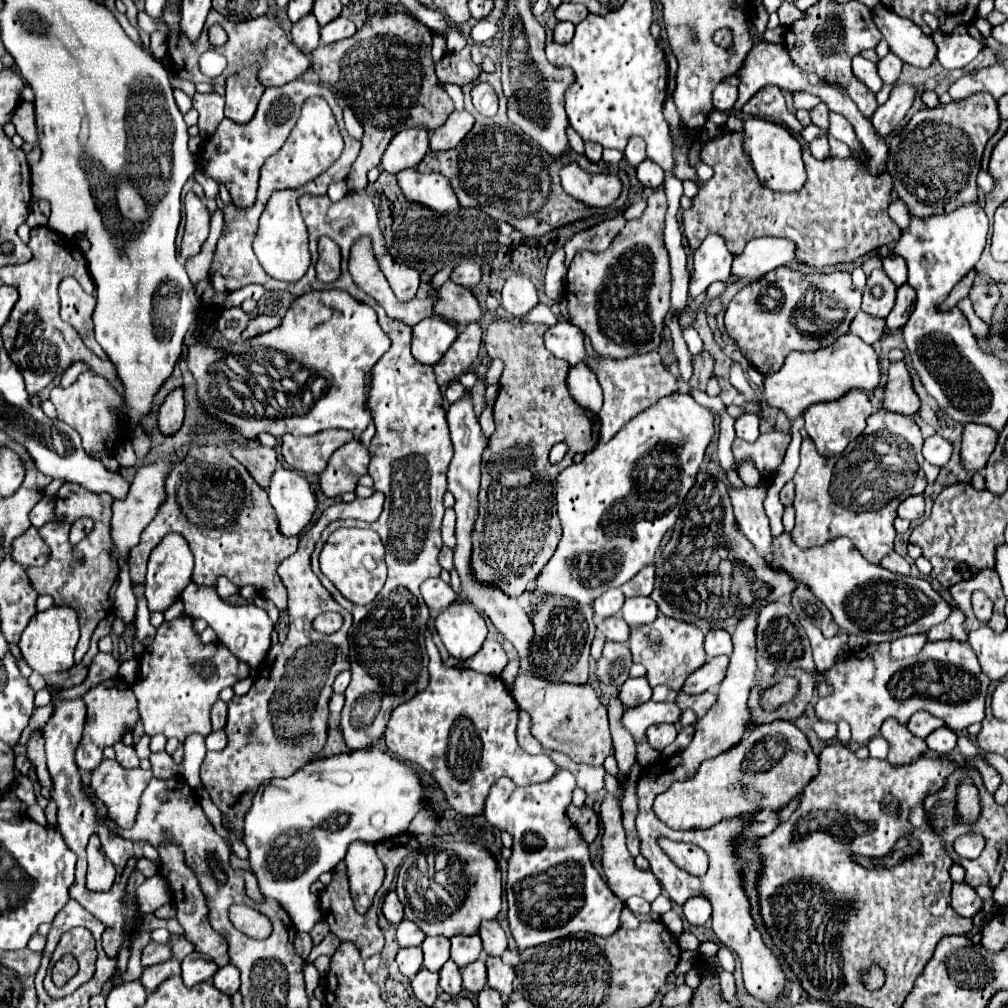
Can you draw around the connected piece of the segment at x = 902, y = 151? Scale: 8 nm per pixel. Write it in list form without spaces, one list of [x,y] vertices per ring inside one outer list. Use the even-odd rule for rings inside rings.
[[[977,93],[969,99],[951,101],[949,105],[939,105],[935,109],[917,111],[901,133],[891,137],[891,151],[887,171],[893,177],[895,193],[907,203],[909,211],[917,217],[929,217],[935,213],[949,213],[963,203],[975,203],[975,173],[981,167],[981,155],[987,141],[995,135],[999,127],[997,103],[991,95]]]

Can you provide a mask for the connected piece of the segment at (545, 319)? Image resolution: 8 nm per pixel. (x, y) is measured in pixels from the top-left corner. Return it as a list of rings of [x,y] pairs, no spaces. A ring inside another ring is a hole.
[[[539,303],[533,311],[529,311],[529,315],[525,315],[525,319],[519,319],[521,323],[545,323],[545,325],[555,325],[557,317],[549,311],[547,305]]]

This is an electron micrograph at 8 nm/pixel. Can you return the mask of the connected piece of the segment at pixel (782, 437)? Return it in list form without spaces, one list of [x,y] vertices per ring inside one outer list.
[[[779,429],[759,435],[759,439],[755,443],[735,439],[732,452],[735,457],[736,471],[743,461],[753,461],[757,471],[761,473],[763,481],[773,483],[789,441],[791,441],[791,435],[785,431],[779,431]]]

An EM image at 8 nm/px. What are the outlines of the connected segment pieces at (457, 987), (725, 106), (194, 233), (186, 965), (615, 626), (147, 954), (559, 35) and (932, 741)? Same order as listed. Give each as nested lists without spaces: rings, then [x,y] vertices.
[[[451,959],[439,971],[439,985],[449,995],[459,995],[463,989],[461,987],[461,969]]]
[[[719,83],[713,91],[713,107],[717,111],[731,111],[733,105],[737,101],[737,87],[727,85],[727,83]]]
[[[189,191],[185,195],[185,235],[181,243],[181,255],[187,259],[197,255],[209,235],[209,211],[201,199]]]
[[[193,951],[191,955],[187,955],[183,961],[181,961],[181,977],[183,977],[183,983],[187,987],[193,987],[201,981],[209,981],[211,975],[215,975],[215,971],[219,969],[211,959],[205,959],[201,953]]]
[[[615,615],[615,617],[609,617],[609,619],[603,619],[599,623],[599,631],[609,639],[609,641],[619,641],[619,643],[625,643],[629,639],[629,625],[625,623],[623,617]]]
[[[151,941],[151,943],[143,949],[141,965],[143,965],[143,967],[149,967],[149,965],[155,965],[155,963],[163,963],[163,961],[169,959],[169,957],[171,957],[171,947],[169,947],[169,945],[161,945],[161,943]]]
[[[557,23],[553,29],[553,39],[557,43],[569,43],[573,39],[573,31],[575,31],[573,23]]]
[[[941,727],[941,729],[933,731],[933,733],[925,739],[927,747],[933,749],[933,751],[937,751],[937,753],[947,753],[947,751],[955,749],[955,741],[957,741],[957,735],[955,735],[953,731],[949,731],[947,727]]]

